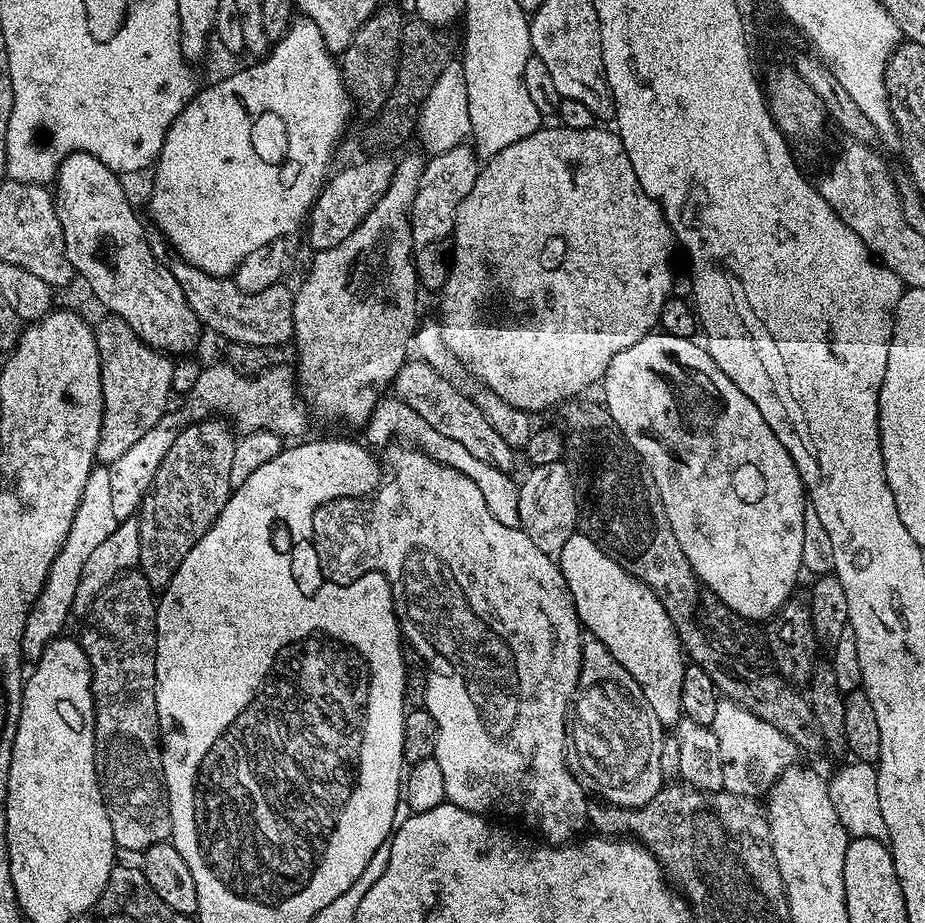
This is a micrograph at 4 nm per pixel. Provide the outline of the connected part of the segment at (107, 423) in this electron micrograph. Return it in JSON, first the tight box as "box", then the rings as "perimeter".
{"box":[94,314,172,465],"perimeter":[[[111,314],[105,315],[105,320],[95,321],[94,331],[98,342],[100,355],[100,381],[102,382],[102,398],[104,399],[104,413],[100,437],[96,447],[96,460],[101,465],[113,464],[150,426],[154,426],[169,411],[168,396],[172,391],[172,365],[171,355],[157,352],[122,318]]]}

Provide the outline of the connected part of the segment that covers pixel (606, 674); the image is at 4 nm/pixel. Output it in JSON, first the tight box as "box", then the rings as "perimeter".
{"box":[570,638,666,808],"perimeter":[[[588,638],[582,643],[582,662],[580,677],[576,683],[576,694],[570,705],[570,748],[580,759],[579,771],[592,779],[592,784],[608,799],[614,808],[641,808],[654,798],[664,787],[666,781],[661,771],[661,749],[665,738],[665,729],[654,715],[642,686],[630,678],[628,671],[602,646],[602,642]]]}

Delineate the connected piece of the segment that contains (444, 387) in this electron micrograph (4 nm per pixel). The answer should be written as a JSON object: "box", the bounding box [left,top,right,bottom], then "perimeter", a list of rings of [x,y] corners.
{"box":[394,358,517,473],"perimeter":[[[412,358],[405,362],[396,375],[394,394],[402,402],[406,402],[410,409],[417,411],[434,430],[463,445],[479,461],[490,463],[506,473],[513,471],[517,453],[510,446],[510,442],[505,442],[502,434],[498,434],[498,430],[494,430],[494,426],[486,422],[486,414],[478,410],[475,402],[461,394],[453,384],[446,382],[442,374],[438,374],[438,370],[430,367],[425,360]]]}

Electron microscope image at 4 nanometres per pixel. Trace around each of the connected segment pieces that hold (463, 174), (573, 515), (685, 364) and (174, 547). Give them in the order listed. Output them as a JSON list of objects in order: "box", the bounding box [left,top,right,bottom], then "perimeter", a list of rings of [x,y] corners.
[{"box":[412,146,481,248],"perimeter":[[[468,146],[446,150],[442,154],[432,156],[425,163],[422,182],[418,182],[418,198],[414,198],[414,206],[412,207],[412,242],[416,248],[426,246],[426,242],[438,242],[439,240],[448,240],[451,237],[456,226],[458,206],[462,202],[462,198],[466,198],[466,194],[470,194],[480,169],[481,165],[478,163],[475,151]]]},{"box":[518,462,582,558],"perimeter":[[[564,462],[538,465],[531,471],[532,473],[518,484],[518,524],[528,535],[530,542],[534,542],[538,550],[542,550],[542,554],[556,558],[559,557],[562,546],[566,546],[566,541],[578,532],[582,508],[578,503],[578,492],[576,496],[576,484]]]},{"box":[602,330,808,620],"perimeter":[[[653,330],[647,336],[642,337],[630,350],[622,350],[622,354],[614,354],[614,362],[606,370],[602,381],[604,388],[604,397],[602,403],[608,412],[614,418],[618,430],[624,435],[624,440],[640,458],[649,476],[652,477],[653,485],[656,489],[656,495],[663,502],[664,513],[670,522],[671,529],[674,530],[674,536],[678,539],[678,544],[682,547],[682,552],[686,554],[687,561],[690,562],[695,576],[701,581],[716,597],[731,609],[741,619],[766,620],[775,615],[777,609],[791,599],[794,586],[798,576],[802,574],[802,543],[803,527],[805,525],[805,510],[808,507],[807,492],[804,489],[804,483],[801,475],[798,474],[797,467],[794,466],[794,460],[790,457],[782,442],[778,442],[766,420],[758,411],[758,406],[718,370],[718,362],[710,358],[707,347],[695,339],[674,338],[670,334]]]},{"box":[138,418,238,590],"perimeter":[[[209,418],[187,424],[174,438],[174,446],[166,450],[166,458],[162,458],[162,466],[158,466],[158,474],[154,478],[152,488],[144,495],[144,503],[140,505],[138,519],[140,521],[140,562],[138,570],[150,582],[153,590],[162,590],[174,578],[178,566],[182,566],[182,558],[190,554],[194,542],[214,526],[218,514],[222,514],[222,506],[226,506],[232,495],[230,484],[230,465],[238,439],[233,425],[224,418]]]}]

